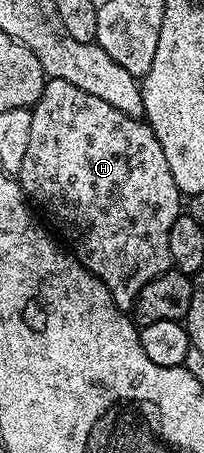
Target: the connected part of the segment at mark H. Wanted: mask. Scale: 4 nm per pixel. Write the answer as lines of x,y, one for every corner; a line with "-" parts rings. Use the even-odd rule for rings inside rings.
60,79
47,80
41,97
31,108
31,116
33,126
29,133
29,146
25,152
25,161
21,161
21,169
17,176
24,195
40,212
43,210
47,214
46,222
56,232
59,230
63,234
62,242
64,244
71,243
70,250
75,258
82,267
89,269
89,273
93,273
102,281
105,289
109,289
116,305
121,310
130,312
134,308
141,289
145,289
145,285
149,285
149,281
153,281
153,277
172,270
169,257
169,229
173,229
173,221
177,221
177,217
181,214
181,207
179,207
181,196
173,181
173,173
169,173
169,161
165,161
165,153
161,153
161,145
153,133
151,124
143,119
129,117
125,113
121,113
121,109
109,105
109,101
101,101
101,97
93,97
93,93
85,93
85,89
77,89
77,85
69,85
69,81

